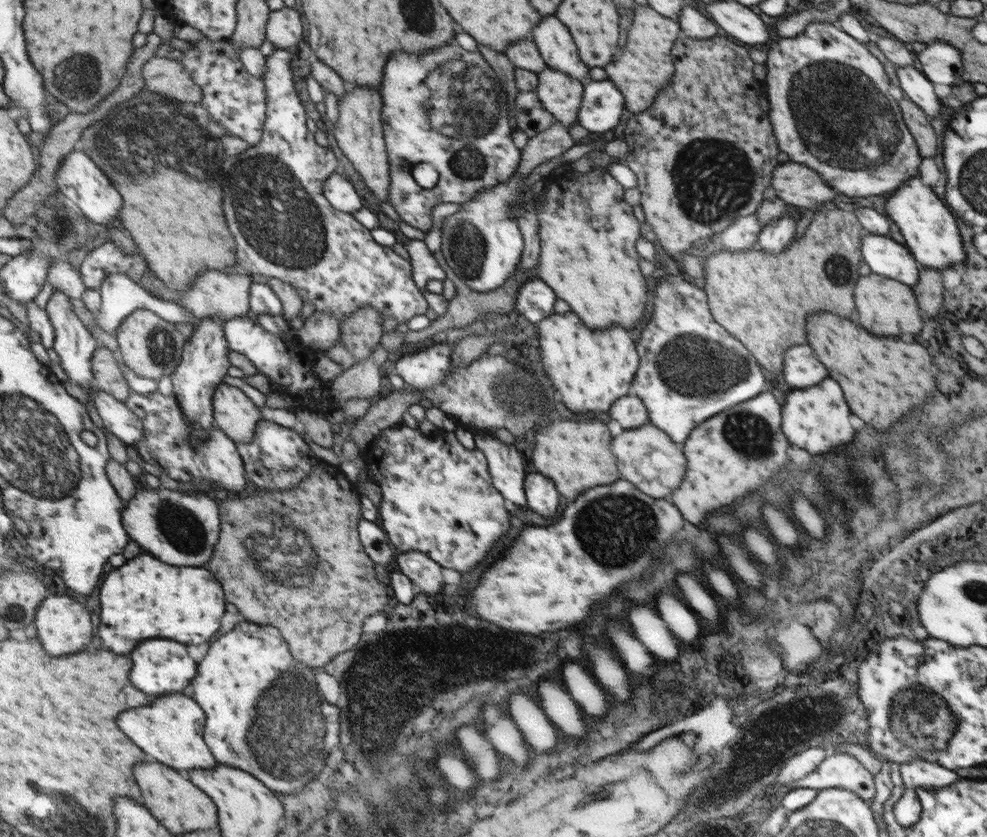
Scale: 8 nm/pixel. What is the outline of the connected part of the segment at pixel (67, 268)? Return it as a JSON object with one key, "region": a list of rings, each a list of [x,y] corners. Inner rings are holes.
{"region":[[[55,259],[52,262],[51,283],[72,299],[83,299],[84,293],[90,289],[84,281],[80,268],[74,268],[65,259]]]}

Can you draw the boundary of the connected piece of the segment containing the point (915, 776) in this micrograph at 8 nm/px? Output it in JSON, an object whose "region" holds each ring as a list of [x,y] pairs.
{"region":[[[923,759],[910,760],[894,768],[900,774],[905,788],[910,789],[947,786],[960,778],[954,770],[937,766],[934,762]]]}

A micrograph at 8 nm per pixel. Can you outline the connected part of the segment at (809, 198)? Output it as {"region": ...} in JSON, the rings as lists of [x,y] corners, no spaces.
{"region":[[[789,160],[774,168],[771,186],[779,200],[801,208],[819,208],[837,193],[807,165]]]}

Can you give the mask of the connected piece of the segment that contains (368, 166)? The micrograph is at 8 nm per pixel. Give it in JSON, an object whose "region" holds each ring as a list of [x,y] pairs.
{"region":[[[347,85],[347,94],[338,99],[338,121],[330,131],[333,132],[338,147],[350,160],[365,186],[380,202],[382,200],[388,202],[390,174],[382,135],[381,106],[381,96],[377,89]]]}

